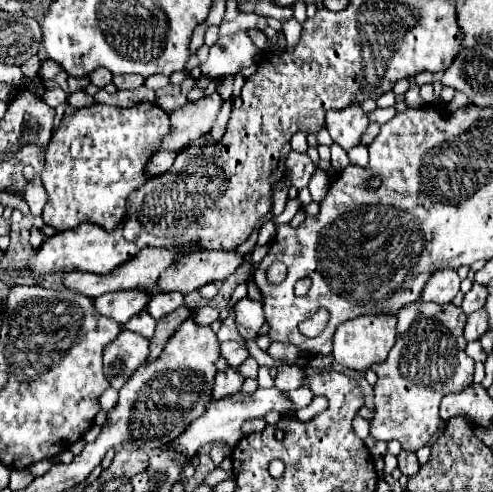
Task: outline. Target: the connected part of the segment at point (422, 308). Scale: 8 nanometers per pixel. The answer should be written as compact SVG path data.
M418 299L418 303L410 303L410 307L402 307L398 311L398 341L392 347L386 361L380 365L374 365L374 373L378 375L378 381L374 385L374 409L376 415L370 425L370 435L378 441L400 441L404 451L418 451L420 447L428 445L432 437L438 433L442 417L438 415L438 407L444 395L458 393L462 387L468 387L474 377L474 361L464 353L466 339L462 335L466 313L456 307L454 303L448 305L436 305L436 303L424 303Z

